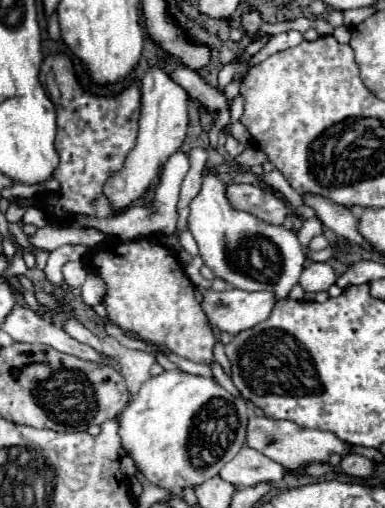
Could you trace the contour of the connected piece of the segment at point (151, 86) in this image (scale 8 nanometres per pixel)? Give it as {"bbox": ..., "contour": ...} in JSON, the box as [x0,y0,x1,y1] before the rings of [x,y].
{"bbox":[103,65,189,209],"contour":[[[153,65],[145,71],[145,77],[141,81],[141,93],[143,97],[141,97],[141,119],[139,119],[137,145],[129,153],[123,169],[111,175],[103,189],[105,197],[113,203],[115,209],[129,207],[135,199],[139,199],[149,189],[153,179],[163,171],[163,165],[169,159],[169,155],[175,153],[183,145],[183,139],[187,133],[189,95],[161,67]]]}

